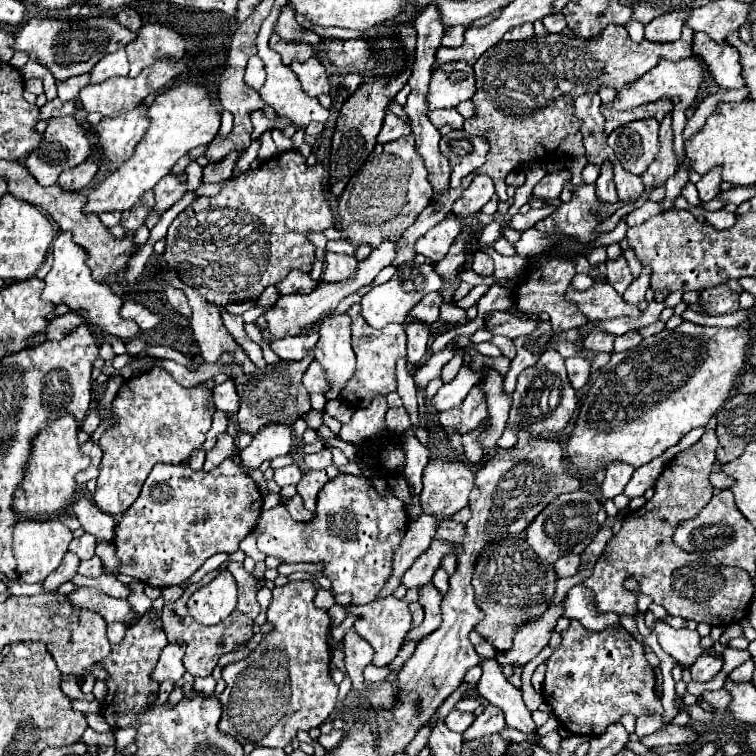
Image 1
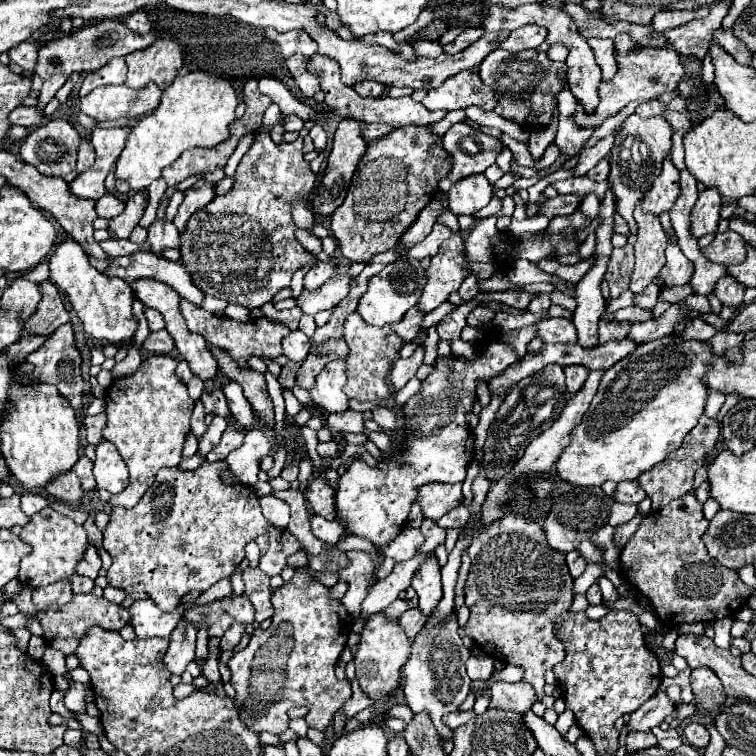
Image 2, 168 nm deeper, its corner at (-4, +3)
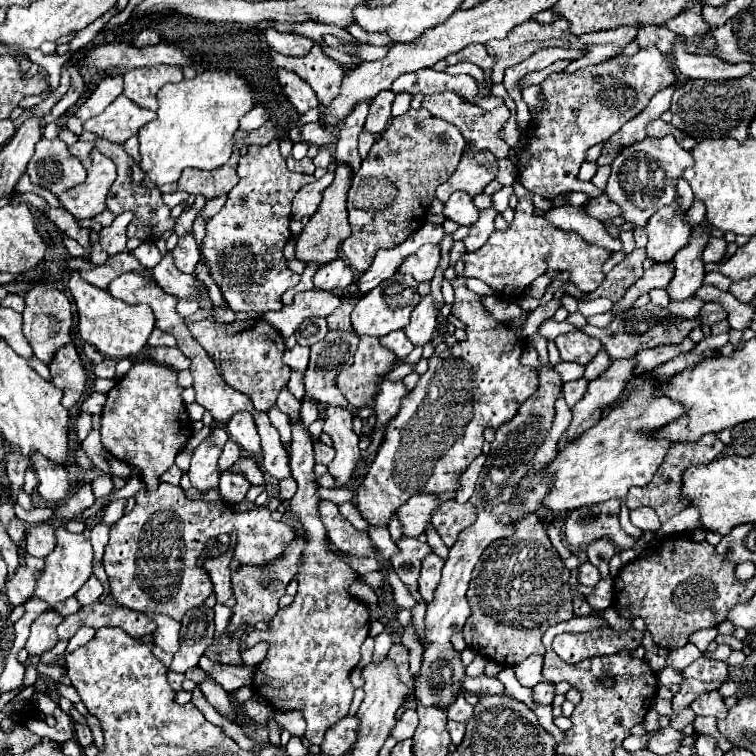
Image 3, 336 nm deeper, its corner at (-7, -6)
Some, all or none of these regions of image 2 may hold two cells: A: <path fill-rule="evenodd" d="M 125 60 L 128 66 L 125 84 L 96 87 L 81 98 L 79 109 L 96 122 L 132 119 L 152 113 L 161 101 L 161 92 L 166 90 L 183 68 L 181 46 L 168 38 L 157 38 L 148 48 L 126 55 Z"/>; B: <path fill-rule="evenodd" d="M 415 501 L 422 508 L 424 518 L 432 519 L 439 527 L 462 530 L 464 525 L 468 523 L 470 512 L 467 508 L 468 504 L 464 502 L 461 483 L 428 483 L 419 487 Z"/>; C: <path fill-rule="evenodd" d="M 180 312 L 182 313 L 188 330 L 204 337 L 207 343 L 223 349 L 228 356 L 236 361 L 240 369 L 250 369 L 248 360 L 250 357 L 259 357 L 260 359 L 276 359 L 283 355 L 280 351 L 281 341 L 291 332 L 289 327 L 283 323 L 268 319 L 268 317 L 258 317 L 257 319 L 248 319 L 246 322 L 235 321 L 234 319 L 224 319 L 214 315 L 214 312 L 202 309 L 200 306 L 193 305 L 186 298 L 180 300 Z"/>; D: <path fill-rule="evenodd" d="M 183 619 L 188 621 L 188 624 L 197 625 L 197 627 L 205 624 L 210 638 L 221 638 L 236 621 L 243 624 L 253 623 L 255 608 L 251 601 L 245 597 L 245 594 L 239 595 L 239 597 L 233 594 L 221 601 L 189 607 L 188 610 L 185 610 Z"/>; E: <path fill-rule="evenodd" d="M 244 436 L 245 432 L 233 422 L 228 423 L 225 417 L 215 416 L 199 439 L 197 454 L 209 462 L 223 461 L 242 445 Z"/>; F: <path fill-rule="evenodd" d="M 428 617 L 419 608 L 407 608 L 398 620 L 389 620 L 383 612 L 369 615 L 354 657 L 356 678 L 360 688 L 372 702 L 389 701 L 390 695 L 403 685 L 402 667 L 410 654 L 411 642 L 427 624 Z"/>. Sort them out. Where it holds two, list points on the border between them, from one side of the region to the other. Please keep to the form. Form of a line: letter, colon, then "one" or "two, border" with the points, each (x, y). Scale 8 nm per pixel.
A: two, border (124, 84), (132, 88), (141, 88), (153, 83), (161, 91)
B: two, border (463, 502), (449, 510), (436, 522)
C: one
D: one
E: two, border (229, 423), (219, 441), (207, 453), (206, 457)
F: two, border (397, 620), (396, 622), (403, 629), (410, 642)

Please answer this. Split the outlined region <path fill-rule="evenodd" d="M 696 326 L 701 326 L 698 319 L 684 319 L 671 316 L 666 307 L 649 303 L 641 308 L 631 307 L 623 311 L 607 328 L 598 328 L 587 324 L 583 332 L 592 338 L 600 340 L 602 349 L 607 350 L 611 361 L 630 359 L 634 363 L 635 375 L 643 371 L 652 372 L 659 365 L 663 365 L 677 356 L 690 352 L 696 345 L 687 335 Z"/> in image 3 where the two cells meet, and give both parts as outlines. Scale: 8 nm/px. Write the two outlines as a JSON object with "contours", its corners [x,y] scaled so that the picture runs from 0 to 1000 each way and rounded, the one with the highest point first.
{"contours":[[[[858,401],[848,407],[835,406],[824,411],[803,434],[791,434],[776,429],[771,439],[783,447],[794,450],[796,462],[803,463],[808,478],[820,475],[835,475],[841,466],[852,459],[862,460],[872,455],[897,455],[921,431],[927,431],[923,422],[905,422],[888,418],[881,406],[866,405]]],[[[906,446],[897,455],[872,455],[862,460],[852,459],[833,475],[839,480],[840,496],[851,491],[862,492],[869,484],[877,483],[901,468],[913,466],[919,456],[919,452]]]]}

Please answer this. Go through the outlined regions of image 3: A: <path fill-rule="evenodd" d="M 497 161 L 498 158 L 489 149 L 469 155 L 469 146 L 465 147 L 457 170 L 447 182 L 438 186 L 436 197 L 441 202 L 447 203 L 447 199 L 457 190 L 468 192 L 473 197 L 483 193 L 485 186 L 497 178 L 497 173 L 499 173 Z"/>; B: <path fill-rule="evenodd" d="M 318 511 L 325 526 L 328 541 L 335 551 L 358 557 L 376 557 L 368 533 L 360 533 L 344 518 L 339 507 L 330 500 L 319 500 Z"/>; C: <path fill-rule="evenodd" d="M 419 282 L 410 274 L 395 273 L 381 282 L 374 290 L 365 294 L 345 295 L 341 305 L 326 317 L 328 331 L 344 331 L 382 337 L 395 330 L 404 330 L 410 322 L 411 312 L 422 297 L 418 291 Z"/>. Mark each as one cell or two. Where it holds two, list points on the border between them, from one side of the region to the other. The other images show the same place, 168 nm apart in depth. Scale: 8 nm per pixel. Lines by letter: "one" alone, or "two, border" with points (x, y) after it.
A: one
B: one
C: two, border (362, 295), (349, 315), (355, 332)

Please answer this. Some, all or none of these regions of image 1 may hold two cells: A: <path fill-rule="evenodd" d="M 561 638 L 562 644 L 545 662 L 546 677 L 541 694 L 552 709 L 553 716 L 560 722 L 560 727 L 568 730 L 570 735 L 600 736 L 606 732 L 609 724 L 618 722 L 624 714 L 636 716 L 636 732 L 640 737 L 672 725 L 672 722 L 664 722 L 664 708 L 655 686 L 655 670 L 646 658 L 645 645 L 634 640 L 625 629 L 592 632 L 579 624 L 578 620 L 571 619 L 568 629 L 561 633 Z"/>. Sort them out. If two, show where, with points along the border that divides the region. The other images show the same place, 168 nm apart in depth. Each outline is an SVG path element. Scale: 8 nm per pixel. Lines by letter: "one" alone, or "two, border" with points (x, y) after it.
A: one

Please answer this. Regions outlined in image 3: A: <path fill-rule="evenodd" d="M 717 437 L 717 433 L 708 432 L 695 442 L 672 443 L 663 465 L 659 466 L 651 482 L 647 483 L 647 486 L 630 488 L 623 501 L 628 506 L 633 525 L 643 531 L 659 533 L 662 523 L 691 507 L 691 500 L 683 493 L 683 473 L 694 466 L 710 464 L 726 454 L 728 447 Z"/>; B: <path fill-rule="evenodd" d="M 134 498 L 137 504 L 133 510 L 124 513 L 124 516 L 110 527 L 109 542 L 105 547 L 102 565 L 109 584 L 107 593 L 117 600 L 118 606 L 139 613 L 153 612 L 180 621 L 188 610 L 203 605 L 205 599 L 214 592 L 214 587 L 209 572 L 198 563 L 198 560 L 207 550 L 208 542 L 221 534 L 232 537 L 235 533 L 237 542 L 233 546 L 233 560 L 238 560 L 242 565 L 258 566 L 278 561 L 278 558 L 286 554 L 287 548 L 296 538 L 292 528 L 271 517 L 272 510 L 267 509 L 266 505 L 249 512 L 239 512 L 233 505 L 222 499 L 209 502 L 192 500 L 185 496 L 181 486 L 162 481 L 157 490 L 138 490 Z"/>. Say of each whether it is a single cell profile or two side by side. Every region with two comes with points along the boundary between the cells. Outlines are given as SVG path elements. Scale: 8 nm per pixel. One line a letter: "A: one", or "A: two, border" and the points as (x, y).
A: two, border (629, 511), (641, 505), (648, 505), (655, 512), (661, 523)
B: one

